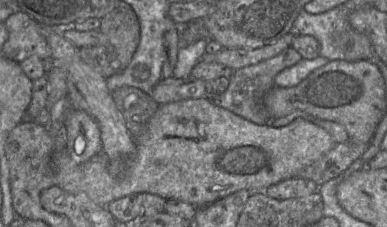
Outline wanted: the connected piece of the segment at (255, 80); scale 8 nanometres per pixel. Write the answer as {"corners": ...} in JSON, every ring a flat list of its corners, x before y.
{"corners":[[289,47,280,54,261,61,257,64,234,70,229,78,229,85,224,93,213,100,217,105,232,113,258,125,265,125,269,120,269,114,264,105,264,95,273,87,274,77,282,70,296,64,301,60,301,55]]}

